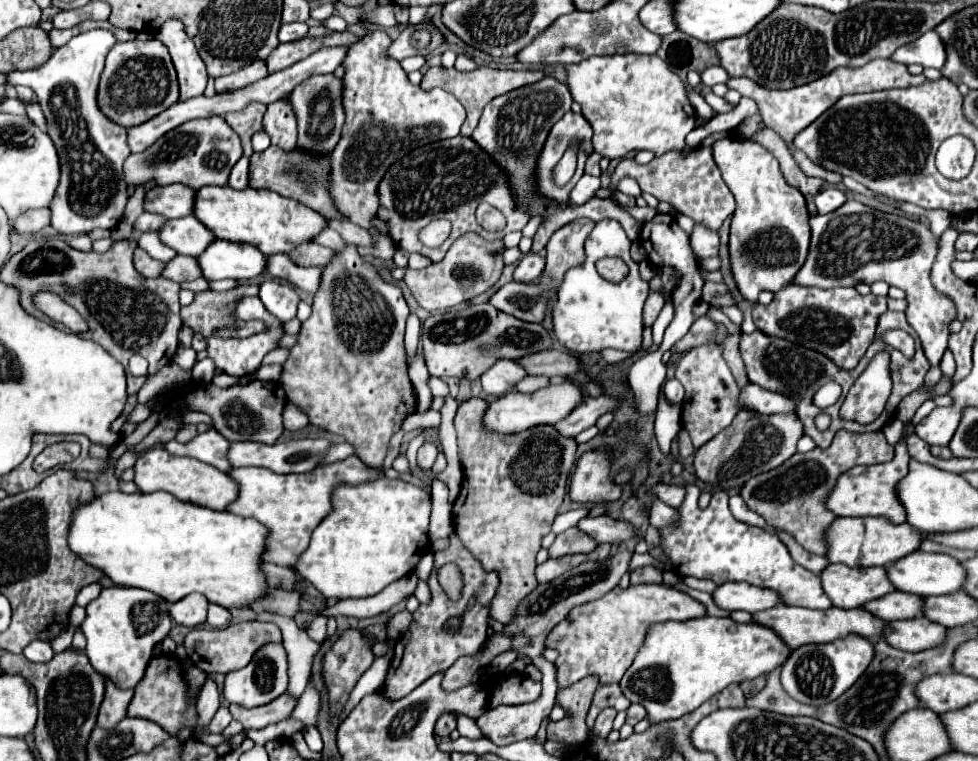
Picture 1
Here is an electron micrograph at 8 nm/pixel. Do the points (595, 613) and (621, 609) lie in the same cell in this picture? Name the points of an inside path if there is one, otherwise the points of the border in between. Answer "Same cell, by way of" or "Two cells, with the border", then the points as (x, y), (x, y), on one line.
Same cell, by way of (608, 609)

